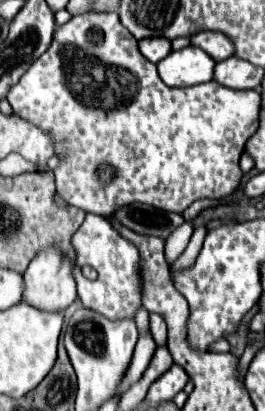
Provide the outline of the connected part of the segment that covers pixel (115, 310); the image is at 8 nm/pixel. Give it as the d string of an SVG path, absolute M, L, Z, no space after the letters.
M88 213L80 229L72 237L72 247L76 251L76 263L92 265L98 271L96 281L88 281L82 275L78 275L78 297L86 309L92 309L110 321L124 321L134 319L136 311L142 309L142 267L140 267L140 251L134 243L124 239L106 217Z

